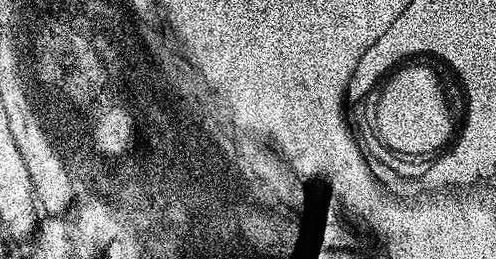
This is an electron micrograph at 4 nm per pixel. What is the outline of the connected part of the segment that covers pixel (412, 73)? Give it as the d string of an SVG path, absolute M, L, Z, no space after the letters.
M402 64L397 67L377 87L376 95L378 99L374 102L374 111L370 118L374 121L374 126L378 129L377 137L381 145L391 151L399 150L402 154L430 154L441 151L455 137L456 122L450 115L450 102L446 99L446 90L442 87L442 78L430 66L418 66L422 64Z

